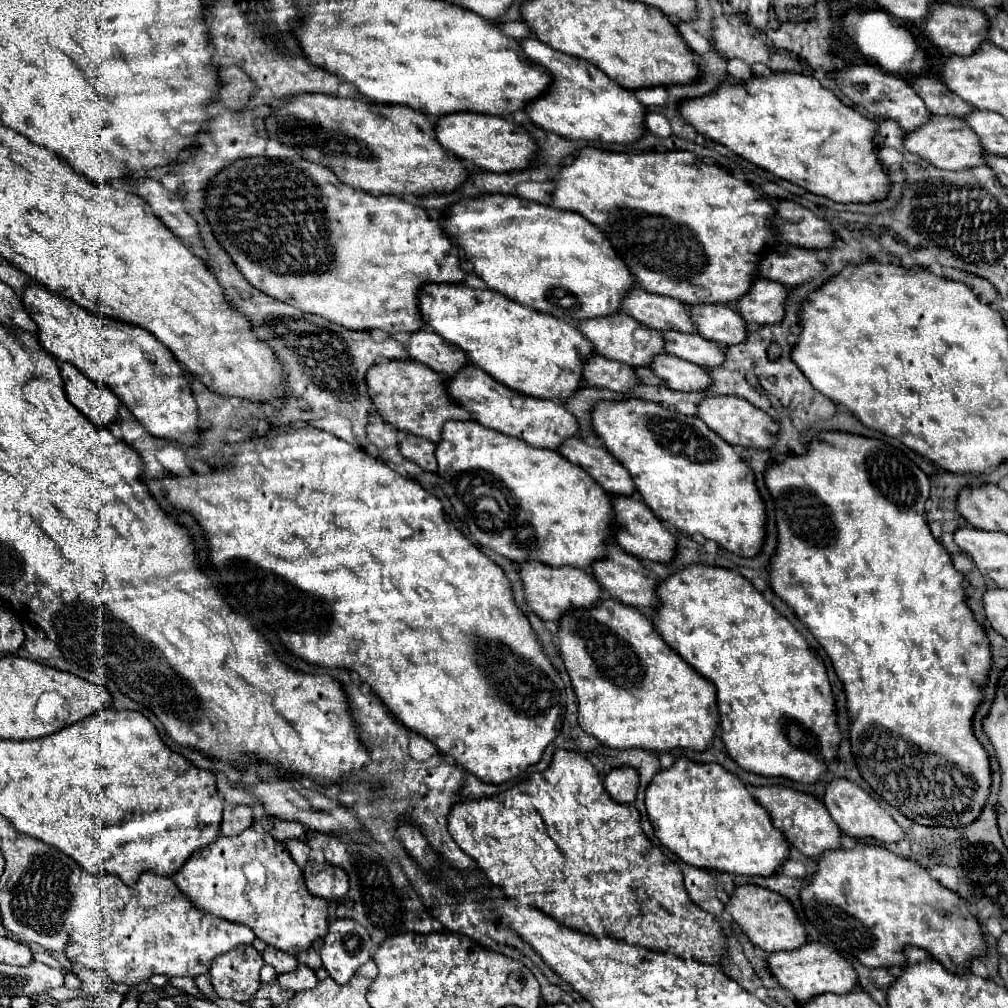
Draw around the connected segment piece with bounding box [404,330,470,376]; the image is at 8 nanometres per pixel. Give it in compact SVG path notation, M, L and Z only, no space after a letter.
M428 330L414 332L410 342L404 346L410 352L412 360L422 362L422 364L430 366L434 372L440 372L446 376L454 376L464 366L470 364L464 350L460 350L458 346L450 344L448 340L440 338L434 332L428 332Z

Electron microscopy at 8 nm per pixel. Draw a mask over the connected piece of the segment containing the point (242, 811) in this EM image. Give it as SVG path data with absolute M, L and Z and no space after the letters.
M232 804L224 808L224 822L222 822L222 834L224 836L236 836L242 830L250 828L254 822L252 808L242 804Z

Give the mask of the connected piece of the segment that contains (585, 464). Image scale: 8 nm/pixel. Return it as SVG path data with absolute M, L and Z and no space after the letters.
M570 438L560 446L558 452L576 466L584 468L596 482L604 486L608 494L632 496L636 492L632 476L628 476L624 466L618 460L612 460L604 448L594 448L580 438Z

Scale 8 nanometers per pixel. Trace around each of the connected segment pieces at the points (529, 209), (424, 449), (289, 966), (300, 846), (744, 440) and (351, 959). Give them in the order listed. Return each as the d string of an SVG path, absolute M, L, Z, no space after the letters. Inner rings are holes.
M486 194L452 206L442 226L450 238L458 238L458 246L466 252L466 258L472 260L474 272L488 284L488 288L556 318L590 320L612 316L620 312L620 302L636 282L604 232L576 212L562 212L524 198Z
M404 436L402 442L400 442L400 452L416 462L418 466L422 466L424 470L428 472L436 472L436 444L426 440L426 438L420 438L420 436Z
M266 946L266 950L262 952L262 956L264 956L264 962L270 964L270 966L274 966L278 974L292 972L292 970L298 966L296 956L286 954L286 952L282 952L282 950L278 950L278 948L272 948L272 946Z
M288 840L288 842L286 842L286 848L288 848L292 860L294 860L300 868L304 868L304 864L308 862L310 848L308 848L304 842L300 842L300 840Z
M712 396L712 398L706 398L698 408L700 408L698 416L726 442L730 442L734 446L744 446L744 448L756 448L756 450L770 450L774 446L774 438L776 438L780 426L774 422L772 416L768 416L760 408L748 404L744 398Z
M344 918L330 922L328 934L324 936L324 946L320 950L324 968L338 984L346 984L352 978L352 974L370 958L368 944L370 944L370 936L366 928L356 924L354 920ZM352 936L360 938L362 942L362 946L358 946L358 950L354 952L346 948L346 942Z

